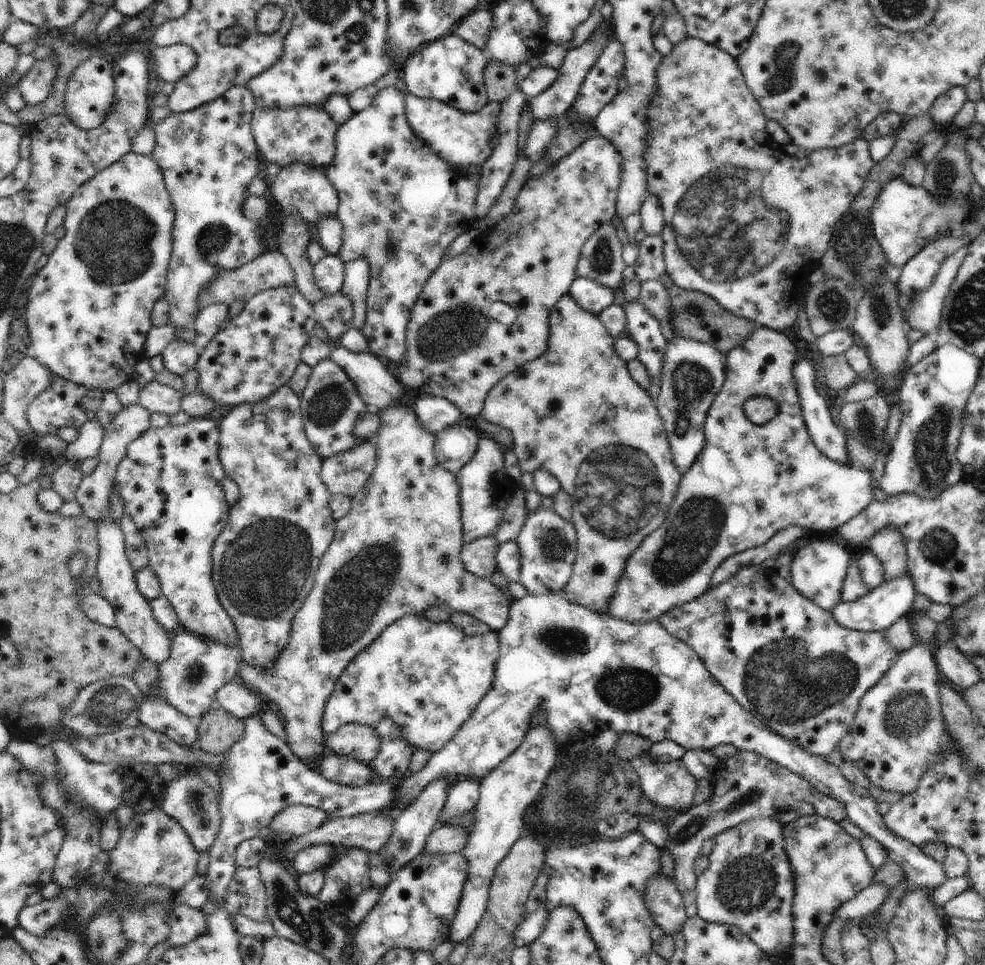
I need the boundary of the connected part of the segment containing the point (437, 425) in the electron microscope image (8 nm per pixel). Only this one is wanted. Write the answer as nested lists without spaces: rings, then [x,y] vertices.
[[[419,395],[414,400],[414,411],[418,422],[424,430],[436,434],[446,427],[458,425],[462,413],[455,404],[444,397],[433,397],[432,395]]]

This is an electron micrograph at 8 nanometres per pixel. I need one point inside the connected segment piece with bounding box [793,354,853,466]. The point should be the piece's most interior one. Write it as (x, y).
(831, 441)

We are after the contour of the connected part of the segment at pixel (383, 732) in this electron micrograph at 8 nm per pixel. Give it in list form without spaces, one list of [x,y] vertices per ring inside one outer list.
[[[382,717],[376,724],[381,747],[371,768],[379,780],[398,782],[408,770],[415,746],[402,734],[401,726],[390,717]]]

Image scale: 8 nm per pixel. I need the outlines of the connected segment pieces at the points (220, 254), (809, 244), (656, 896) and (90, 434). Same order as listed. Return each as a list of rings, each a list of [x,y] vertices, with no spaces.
[[[233,86],[229,88],[222,96],[219,96],[216,100],[209,102],[208,104],[202,105],[201,107],[195,108],[191,111],[183,113],[172,113],[167,116],[163,121],[160,121],[156,126],[153,127],[155,132],[155,147],[152,151],[151,157],[156,161],[156,164],[162,171],[166,188],[169,192],[170,200],[172,201],[175,210],[175,219],[172,227],[172,240],[173,240],[173,251],[171,261],[168,267],[167,283],[166,283],[166,296],[169,302],[169,324],[174,327],[186,328],[194,322],[198,310],[195,308],[198,293],[201,288],[204,288],[221,269],[235,269],[247,262],[250,262],[253,258],[256,258],[259,254],[265,252],[265,239],[263,238],[264,231],[258,221],[248,220],[243,215],[242,203],[248,198],[247,186],[252,182],[252,179],[258,175],[260,166],[263,165],[261,156],[257,144],[255,143],[254,137],[251,131],[251,118],[253,110],[255,109],[255,98],[253,97],[252,91],[248,87]]]
[[[686,37],[682,42],[675,44],[672,52],[663,56],[661,63],[656,67],[656,76],[657,89],[655,95],[649,100],[647,108],[649,131],[645,136],[647,149],[643,157],[646,161],[646,192],[658,199],[665,220],[665,227],[661,234],[665,244],[663,246],[665,272],[680,288],[705,292],[717,300],[718,304],[721,304],[728,312],[754,321],[760,327],[768,327],[778,332],[792,328],[799,318],[799,305],[804,300],[804,295],[807,294],[808,286],[810,286],[808,278],[812,270],[825,255],[837,222],[850,210],[850,206],[863,189],[867,176],[874,166],[875,162],[870,157],[870,149],[868,149],[869,142],[862,136],[845,147],[819,151],[792,149],[782,143],[774,142],[765,127],[768,118],[745,83],[737,60],[716,45],[708,44],[696,37]]]
[[[660,868],[650,876],[645,882],[643,899],[651,919],[662,929],[664,935],[674,938],[682,930],[687,913],[673,874],[665,875]]]
[[[99,421],[87,422],[78,429],[79,436],[74,443],[67,446],[64,456],[67,460],[83,460],[99,455],[105,430]]]

